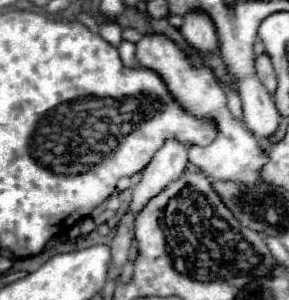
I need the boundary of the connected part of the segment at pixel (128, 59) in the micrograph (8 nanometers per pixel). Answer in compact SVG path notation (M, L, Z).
M122 41L122 45L118 47L118 51L120 51L120 59L122 59L124 65L128 65L128 67L136 67L138 65L138 61L134 59L134 43Z

